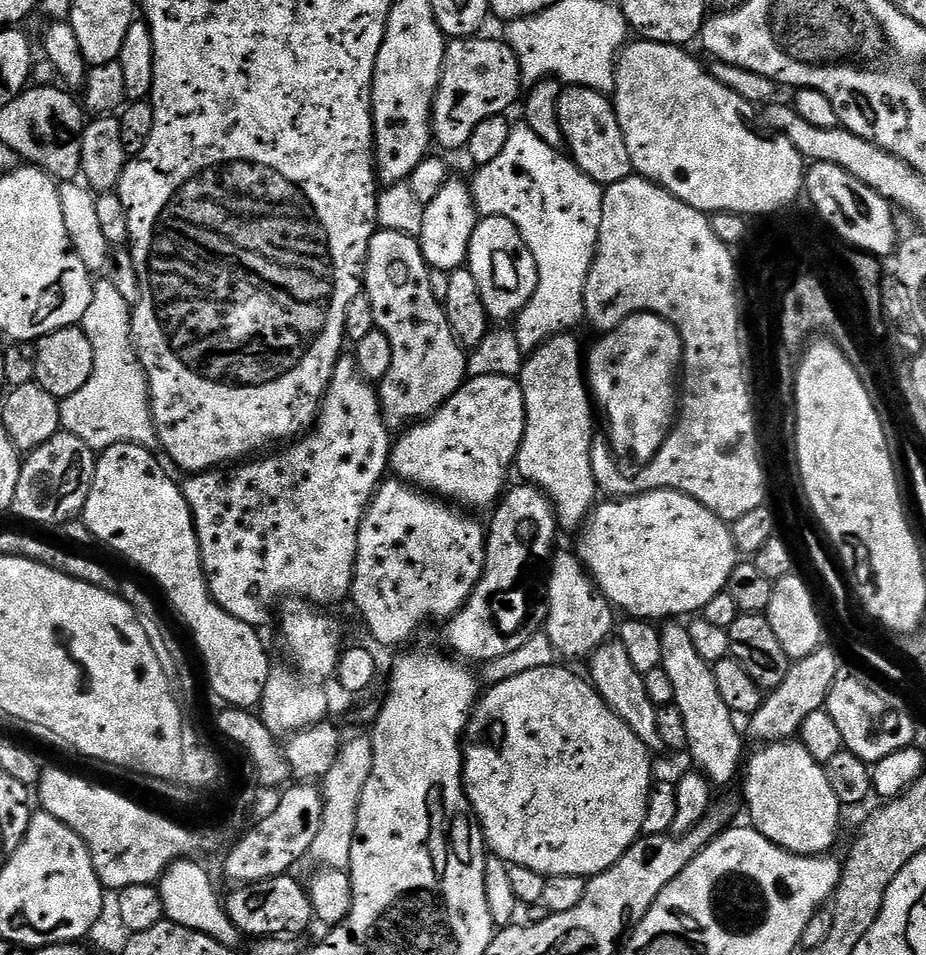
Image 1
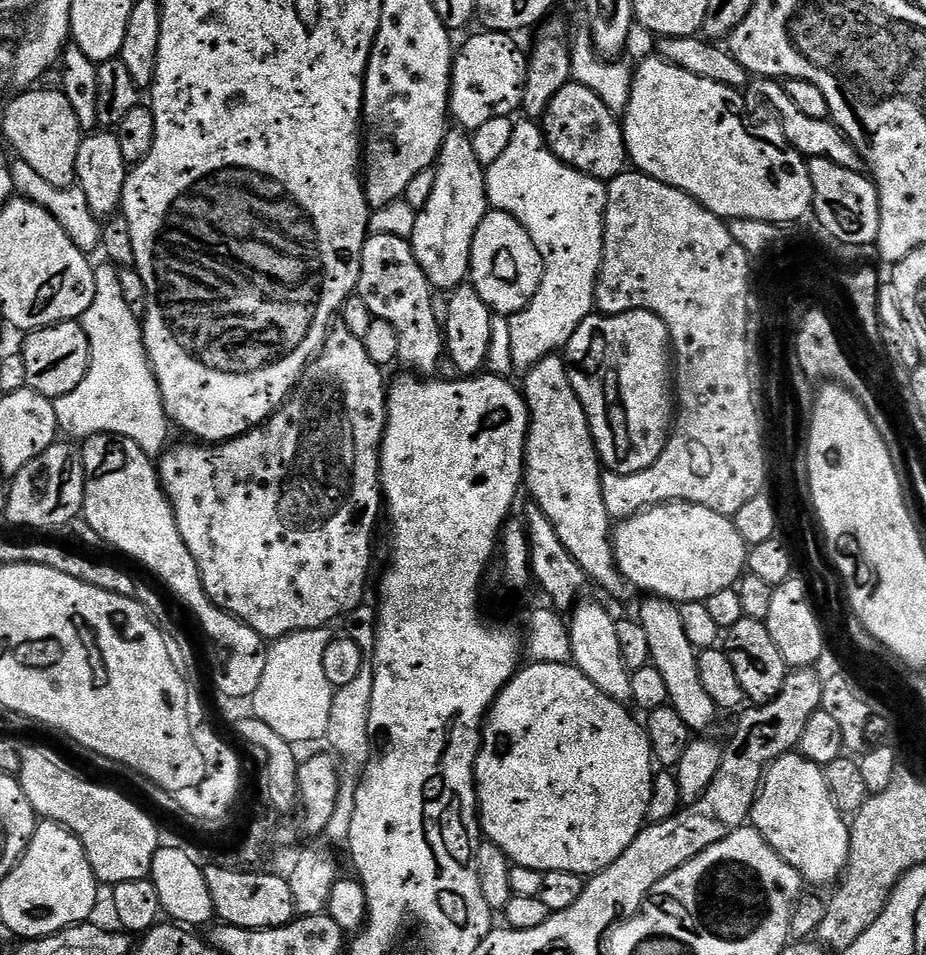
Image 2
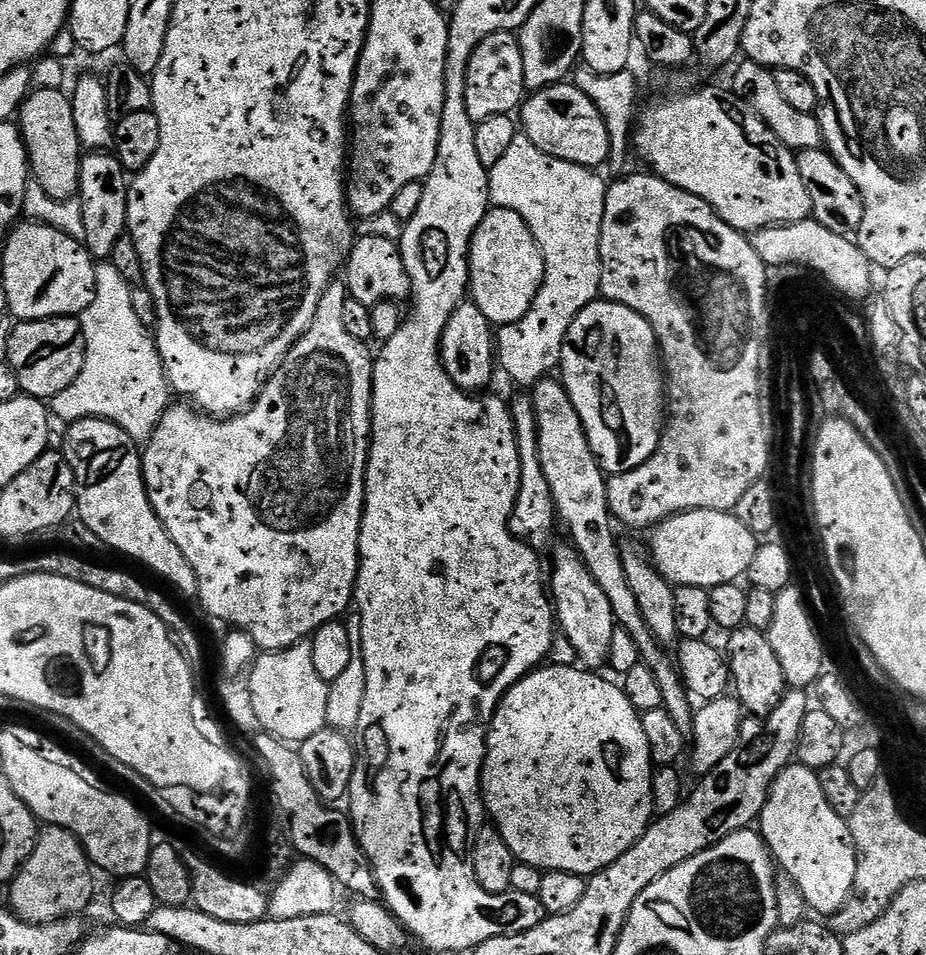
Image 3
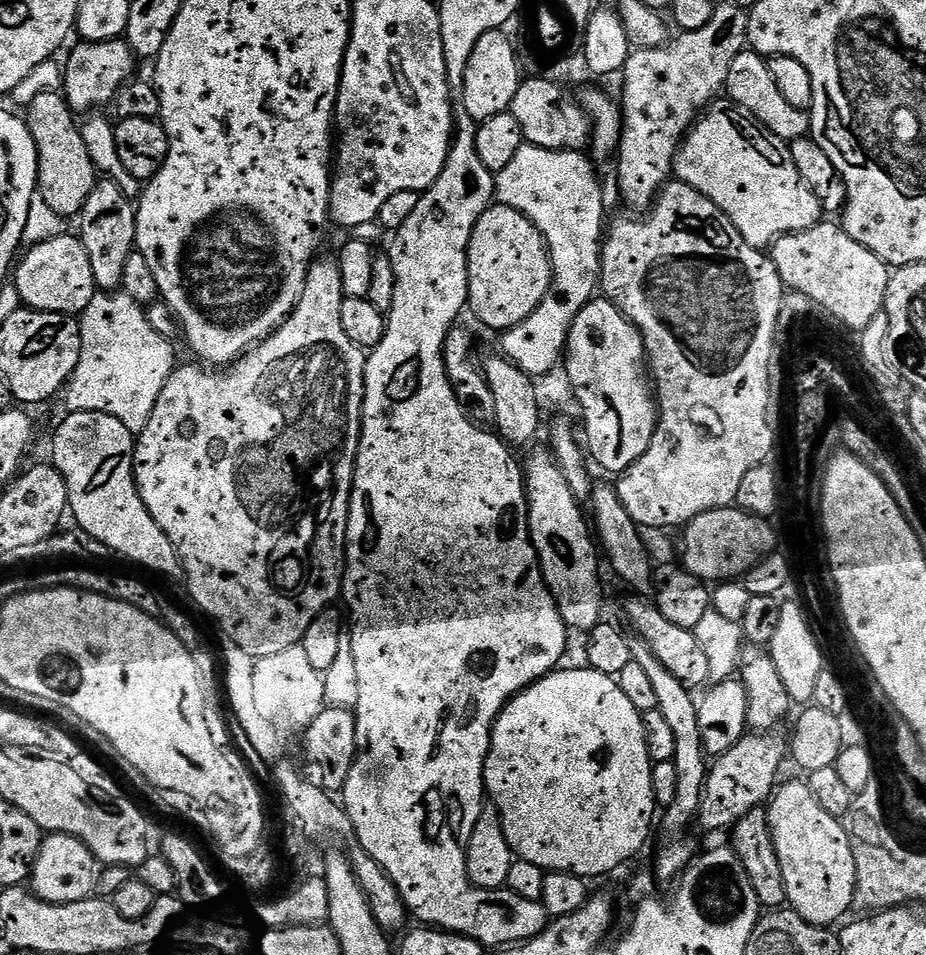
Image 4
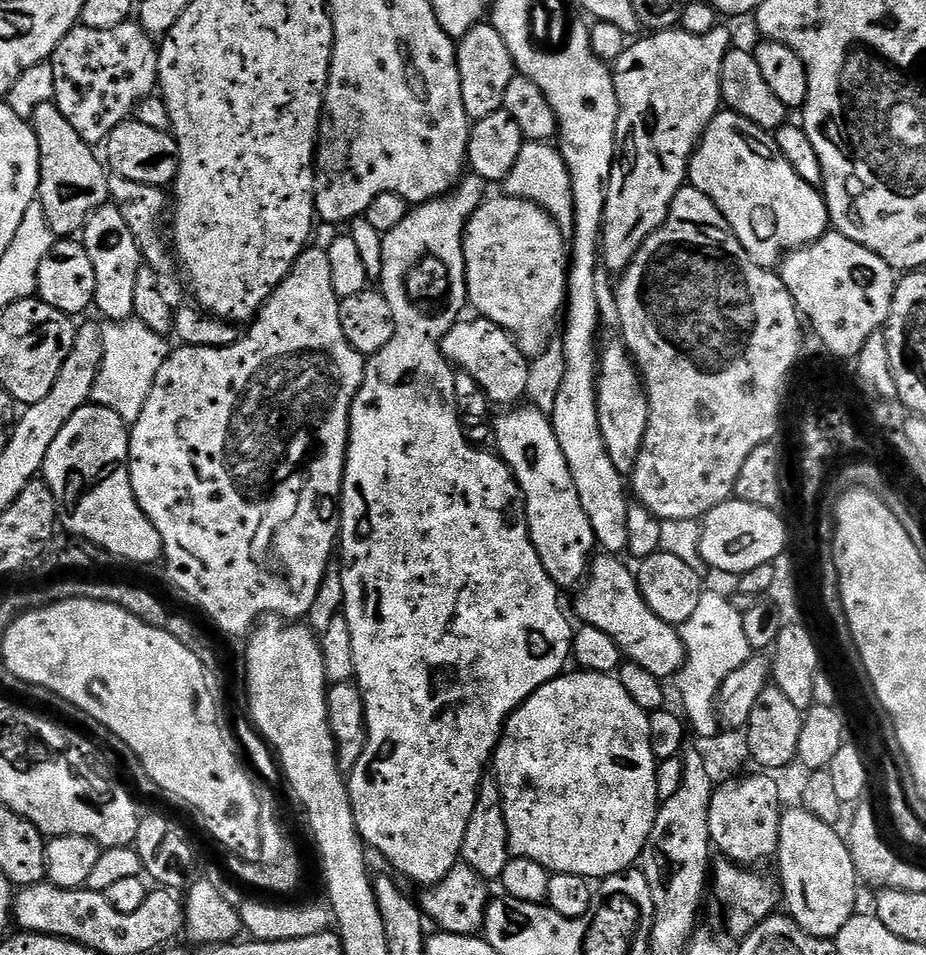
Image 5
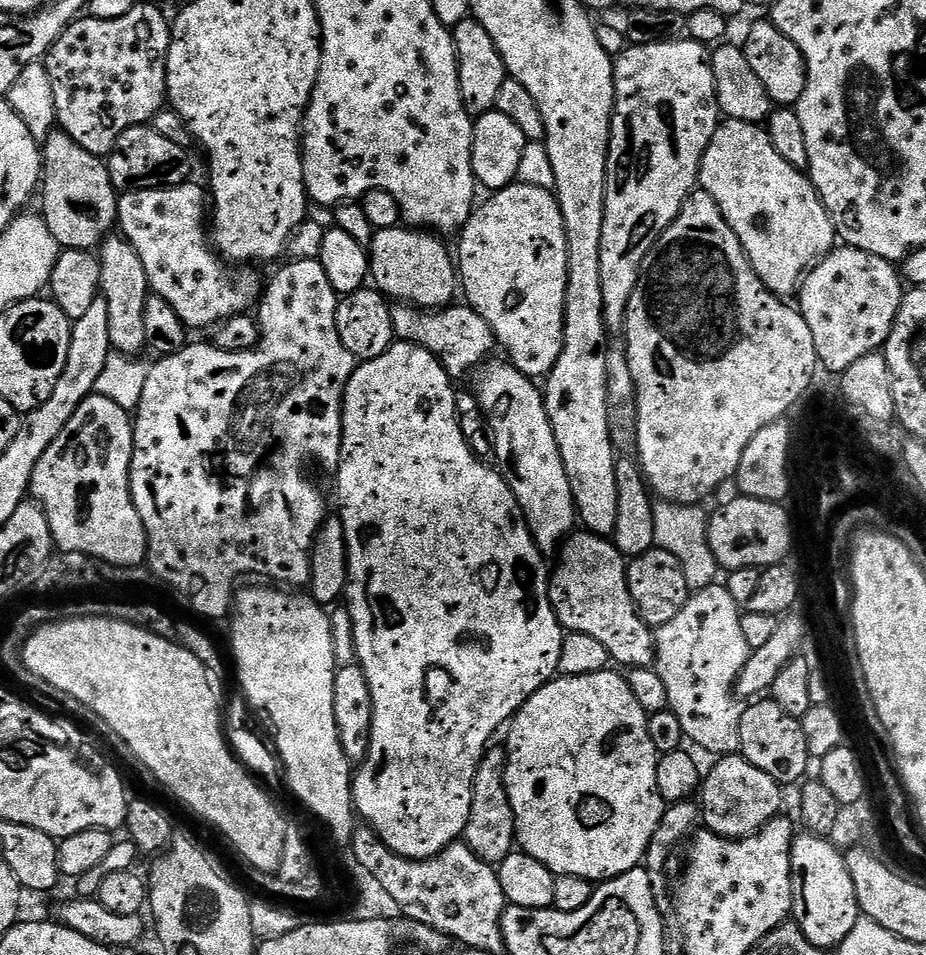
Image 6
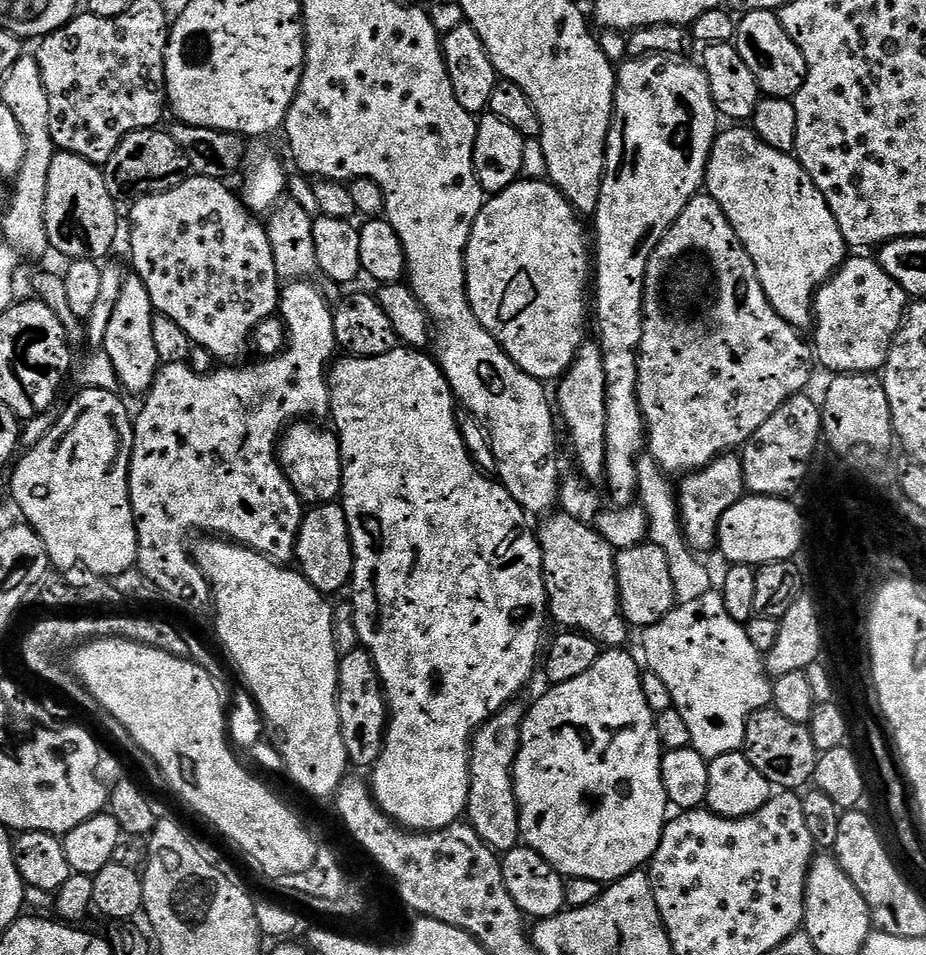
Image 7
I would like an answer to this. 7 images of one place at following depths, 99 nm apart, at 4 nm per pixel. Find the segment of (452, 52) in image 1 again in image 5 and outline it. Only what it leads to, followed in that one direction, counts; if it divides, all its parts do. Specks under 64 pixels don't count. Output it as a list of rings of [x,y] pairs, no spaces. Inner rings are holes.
[[[490,22],[475,24],[456,44],[456,61],[462,86],[462,102],[466,106],[469,121],[475,122],[487,118],[489,114],[501,111],[506,98],[506,88],[513,76],[517,75],[516,66],[502,42],[502,34],[494,30]]]

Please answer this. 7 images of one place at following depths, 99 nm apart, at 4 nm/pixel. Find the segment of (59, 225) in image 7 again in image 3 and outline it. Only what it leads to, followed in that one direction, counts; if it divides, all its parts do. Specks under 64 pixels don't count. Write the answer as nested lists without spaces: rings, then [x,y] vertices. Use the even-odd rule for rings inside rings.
[[[37,88],[29,92],[18,113],[18,127],[24,137],[24,149],[28,151],[28,167],[31,179],[50,198],[75,200],[80,191],[80,161],[82,145],[78,129],[74,126],[74,110],[67,91],[55,88]]]

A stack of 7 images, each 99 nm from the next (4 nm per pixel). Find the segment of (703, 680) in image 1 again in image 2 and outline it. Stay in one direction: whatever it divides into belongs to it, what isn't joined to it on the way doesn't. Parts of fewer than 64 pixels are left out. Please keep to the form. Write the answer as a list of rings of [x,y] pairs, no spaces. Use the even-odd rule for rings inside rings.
[[[661,596],[643,597],[638,619],[642,630],[646,630],[646,642],[650,646],[651,667],[662,674],[668,691],[668,704],[678,715],[692,734],[704,734],[718,717],[715,702],[702,687],[702,677],[698,674],[698,649],[690,646],[682,627],[680,605],[675,600],[663,600]]]

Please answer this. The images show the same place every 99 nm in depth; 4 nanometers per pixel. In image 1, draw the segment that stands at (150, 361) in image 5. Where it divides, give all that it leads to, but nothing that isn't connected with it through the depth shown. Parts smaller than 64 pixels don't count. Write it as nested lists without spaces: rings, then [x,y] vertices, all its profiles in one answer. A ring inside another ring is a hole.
[[[106,278],[93,283],[90,306],[82,321],[86,338],[94,346],[94,370],[86,378],[86,386],[65,400],[60,401],[60,427],[86,442],[92,451],[99,454],[115,444],[140,444],[149,450],[157,447],[156,421],[152,418],[152,402],[148,391],[148,376],[136,356],[136,347],[132,345],[132,305],[122,298],[122,293]]]

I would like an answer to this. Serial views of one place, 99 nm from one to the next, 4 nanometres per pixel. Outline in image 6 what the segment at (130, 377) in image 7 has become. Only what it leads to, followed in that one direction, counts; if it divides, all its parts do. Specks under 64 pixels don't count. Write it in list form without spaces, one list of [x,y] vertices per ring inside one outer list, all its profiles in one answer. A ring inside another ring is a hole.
[[[116,234],[109,235],[100,245],[98,259],[100,262],[100,291],[102,299],[108,303],[110,310],[112,347],[119,355],[139,357],[140,351],[148,348],[146,330],[142,323],[142,314],[146,310],[146,298],[150,294],[146,266],[142,266],[142,258],[138,258],[132,243]]]

